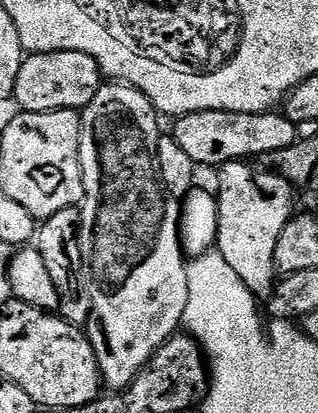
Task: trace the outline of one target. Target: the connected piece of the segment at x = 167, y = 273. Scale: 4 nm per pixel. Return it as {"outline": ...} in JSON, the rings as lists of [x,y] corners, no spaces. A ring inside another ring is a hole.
{"outline":[[[103,83],[96,91],[92,103],[81,110],[82,130],[80,131],[80,163],[82,164],[82,182],[85,197],[80,201],[82,230],[80,231],[80,251],[82,252],[82,276],[86,278],[86,291],[92,303],[90,317],[86,320],[84,332],[92,343],[92,351],[98,360],[98,369],[102,372],[102,384],[110,391],[123,391],[129,388],[138,373],[149,364],[153,355],[167,340],[179,332],[184,307],[188,303],[187,258],[182,248],[180,222],[182,211],[179,198],[166,190],[162,176],[158,173],[158,120],[160,114],[154,105],[139,89],[121,83]]]}

